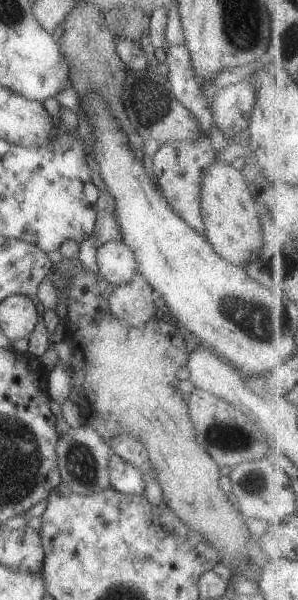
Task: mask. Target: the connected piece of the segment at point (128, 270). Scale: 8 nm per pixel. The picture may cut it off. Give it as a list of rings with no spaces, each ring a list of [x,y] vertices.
[[[110,240],[96,249],[98,274],[108,284],[122,286],[137,272],[134,255],[121,240]]]

